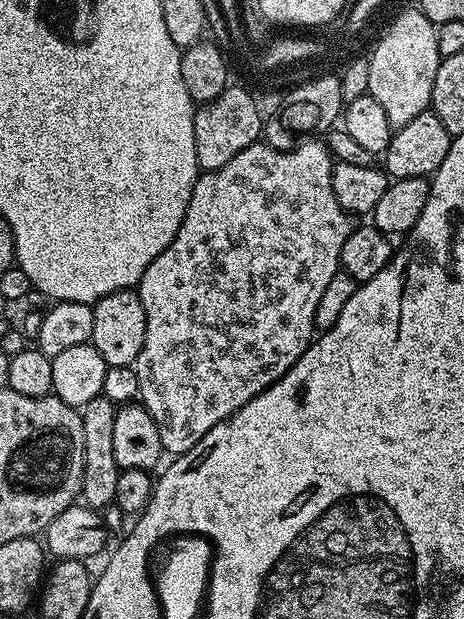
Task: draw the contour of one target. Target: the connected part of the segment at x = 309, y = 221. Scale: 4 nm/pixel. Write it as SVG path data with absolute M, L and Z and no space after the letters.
M260 141L249 145L249 149L241 149L241 153L237 153L233 161L221 165L221 169L202 172L193 185L193 197L181 221L181 229L177 229L177 237L173 237L170 245L151 262L149 269L145 269L141 277L137 290L141 305L145 305L145 345L141 345L141 353L135 358L133 366L137 373L139 399L149 417L153 417L157 433L161 433L163 450L173 456L183 455L193 449L193 445L197 445L197 441L201 441L201 437L205 437L205 433L209 433L213 425L228 419L241 405L278 381L313 342L317 331L317 301L321 301L325 285L329 285L329 281L340 274L341 245L345 245L345 237L349 237L353 226L352 216L340 205L333 193L333 156L322 142L315 142L319 141L303 141L300 142L303 143L300 147L292 146L286 151L279 151L270 147L266 141Z

